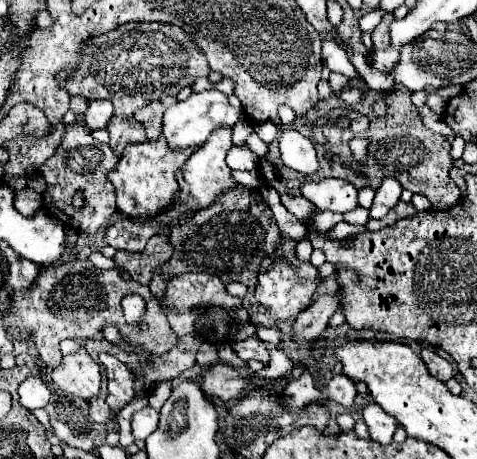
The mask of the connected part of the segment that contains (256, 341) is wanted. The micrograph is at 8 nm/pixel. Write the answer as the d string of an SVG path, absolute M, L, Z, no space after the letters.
M252 336L252 338L248 338L248 340L236 342L236 344L232 344L232 348L236 350L236 354L238 354L242 360L254 358L254 360L266 364L268 358L270 358L270 356L268 356L268 350L266 350L266 346L264 346L264 342L262 342L258 336Z

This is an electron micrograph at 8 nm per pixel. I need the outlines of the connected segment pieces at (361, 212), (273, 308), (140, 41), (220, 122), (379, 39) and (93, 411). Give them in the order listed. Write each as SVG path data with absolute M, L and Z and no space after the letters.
M356 206L354 210L350 210L350 212L344 214L344 220L350 222L350 224L362 224L364 226L368 222L368 218L370 218L368 216L368 210L362 208L362 206Z
M284 238L284 244L272 256L268 256L264 260L262 276L258 276L258 284L256 284L256 292L254 292L258 304L264 306L270 312L270 316L280 322L296 318L302 310L306 310L308 304L312 302L312 294L314 294L316 286L320 284L316 268L312 264L302 264L300 260L296 260L294 246L296 246L296 242Z
M128 22L128 24L112 30L110 36L98 36L96 40L88 40L82 48L82 54L84 54L84 60L80 62L80 68L76 68L76 72L72 72L72 76L60 74L64 88L68 88L68 92L72 96L84 96L88 100L92 100L92 98L112 100L112 104L116 108L114 114L120 118L130 118L138 108L146 106L146 102L160 100L162 96L176 96L182 88L190 86L198 76L210 74L206 56L200 52L198 44L176 24Z
M206 90L200 94L192 94L184 102L176 102L164 112L162 118L162 136L168 142L170 150L186 150L204 144L204 140L212 134L214 128L218 126L234 126L238 120L244 117L241 109L232 108L228 104L226 94L218 90Z
M384 14L380 24L372 30L372 42L374 42L374 50L384 50L390 44L390 36L388 36L388 24L394 18L394 14Z
M102 392L96 400L90 400L90 418L92 418L94 422L98 422L98 424L106 424L108 418L110 418L110 414L112 414L104 398L106 398L106 396L104 396L104 392Z

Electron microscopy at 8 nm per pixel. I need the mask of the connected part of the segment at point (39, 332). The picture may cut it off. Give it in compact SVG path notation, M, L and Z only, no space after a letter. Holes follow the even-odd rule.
M68 260L60 266L44 268L30 288L18 290L12 294L12 302L14 304L10 304L4 310L6 334L10 334L16 340L32 340L38 348L40 360L48 368L56 368L62 362L62 354L58 348L60 340L64 338L92 340L98 334L102 334L106 322L112 322L118 328L122 340L134 346L136 344L142 346L144 352L152 356L162 356L164 352L174 348L178 342L178 336L172 332L160 302L150 294L148 286L142 286L134 280L124 282L118 270L100 270L88 260ZM126 294L140 294L148 302L148 310L150 310L148 332L124 322L120 300Z

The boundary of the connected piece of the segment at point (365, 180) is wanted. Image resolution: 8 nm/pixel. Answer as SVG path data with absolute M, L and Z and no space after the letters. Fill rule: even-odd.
M396 84L390 92L374 92L372 90L372 92L366 94L362 106L364 106L364 114L370 118L370 128L366 132L366 136L372 140L368 164L360 166L352 160L348 140L354 138L354 134L346 128L344 132L340 130L336 134L334 156L330 154L330 144L318 146L320 168L318 168L318 172L314 172L314 176L310 176L310 180L324 180L328 176L336 176L336 178L348 180L356 188L362 188L362 186L378 188L378 184L384 178L396 176L406 190L422 192L434 208L452 206L460 198L460 190L452 182L452 178L448 176L448 170L452 168L450 144L444 136L434 134L432 130L428 130L422 124L422 120L418 116L418 108L410 102L410 92L406 92L406 88L402 88L400 84ZM376 100L384 100L388 104L388 112L382 118L376 118L374 110L372 110L372 104ZM392 100L396 100L396 102L392 102Z

